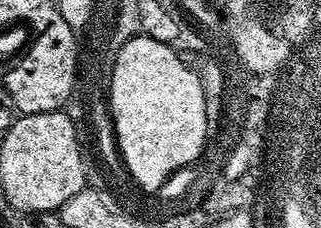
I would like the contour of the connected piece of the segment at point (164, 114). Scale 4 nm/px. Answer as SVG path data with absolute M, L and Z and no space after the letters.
M143 33L133 34L132 38L126 41L120 50L116 52L116 60L113 65L112 85L110 90L110 112L111 120L115 124L116 142L119 144L119 153L123 159L124 166L131 182L136 183L140 187L145 187L150 193L156 193L164 182L180 168L195 164L201 158L203 153L205 139L207 138L207 117L206 117L206 101L203 97L203 89L200 84L199 76L192 70L189 64L185 63L179 54L177 56L172 52L173 48L162 40L152 39L151 36Z

